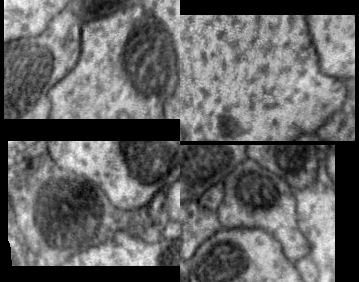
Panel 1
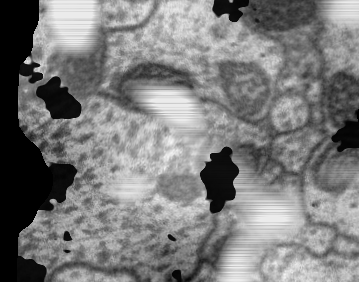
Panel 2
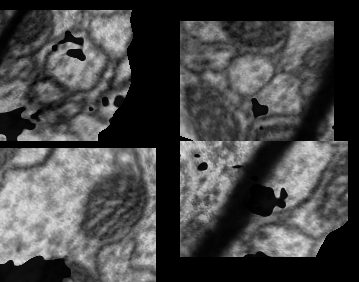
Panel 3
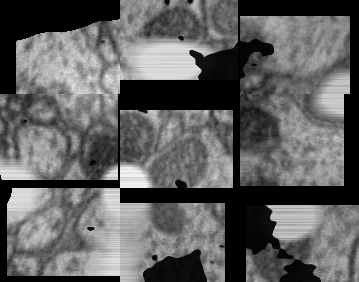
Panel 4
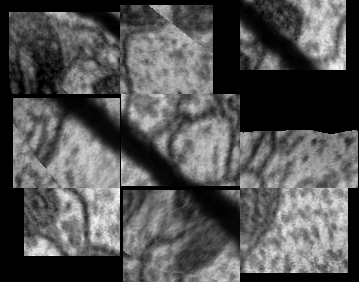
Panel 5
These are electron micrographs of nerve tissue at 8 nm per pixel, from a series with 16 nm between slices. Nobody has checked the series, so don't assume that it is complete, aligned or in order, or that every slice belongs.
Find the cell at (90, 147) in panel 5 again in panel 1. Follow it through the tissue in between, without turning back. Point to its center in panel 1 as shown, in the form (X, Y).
(345, 21)

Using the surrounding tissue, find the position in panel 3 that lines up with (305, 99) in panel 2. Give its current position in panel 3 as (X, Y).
(228, 78)

